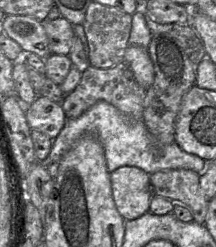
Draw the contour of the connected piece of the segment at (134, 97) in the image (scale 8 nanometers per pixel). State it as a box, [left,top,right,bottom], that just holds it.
[61,62,146,120]

